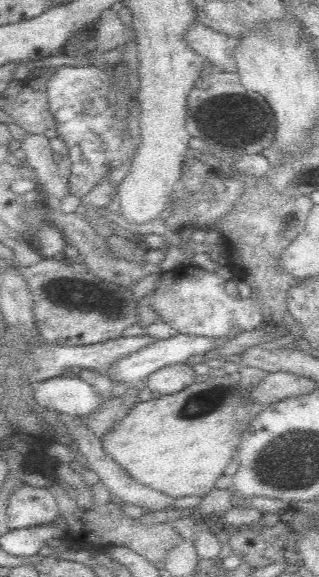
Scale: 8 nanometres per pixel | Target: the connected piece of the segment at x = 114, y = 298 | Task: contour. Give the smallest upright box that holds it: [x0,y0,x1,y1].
[19,257,138,345]

